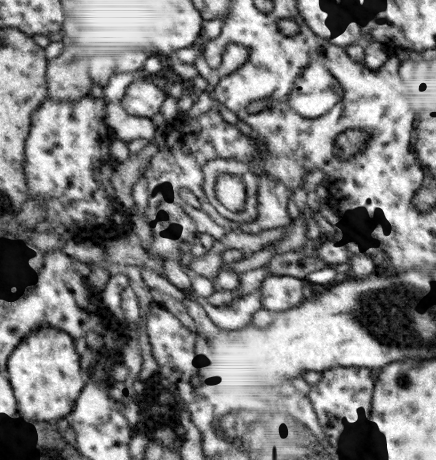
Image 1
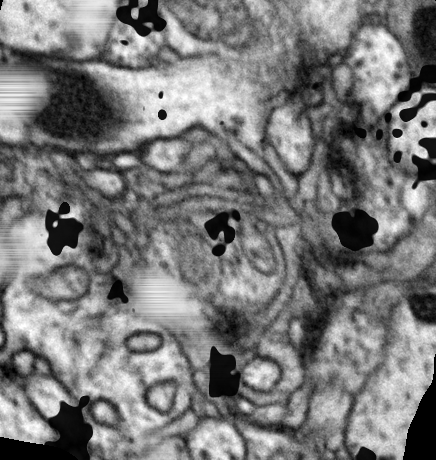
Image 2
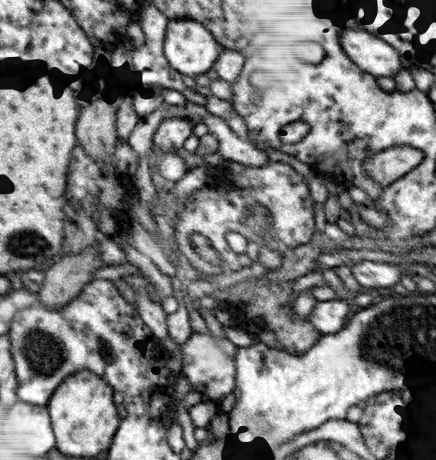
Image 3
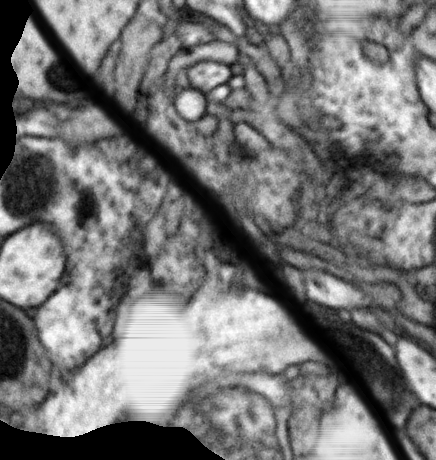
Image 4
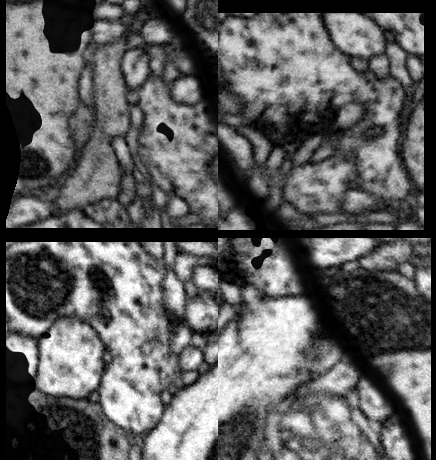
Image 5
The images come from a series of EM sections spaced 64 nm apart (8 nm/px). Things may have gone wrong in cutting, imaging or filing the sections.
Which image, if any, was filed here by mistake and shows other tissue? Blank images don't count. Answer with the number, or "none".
none

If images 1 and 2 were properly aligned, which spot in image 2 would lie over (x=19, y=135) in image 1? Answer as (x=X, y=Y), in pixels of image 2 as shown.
(x=389, y=369)

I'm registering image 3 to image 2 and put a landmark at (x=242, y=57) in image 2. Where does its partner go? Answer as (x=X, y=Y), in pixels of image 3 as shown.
(x=277, y=433)

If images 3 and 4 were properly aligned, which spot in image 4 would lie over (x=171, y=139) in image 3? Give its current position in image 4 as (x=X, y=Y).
(x=205, y=79)

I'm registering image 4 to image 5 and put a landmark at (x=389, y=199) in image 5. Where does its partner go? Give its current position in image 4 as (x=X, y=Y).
(x=407, y=263)

